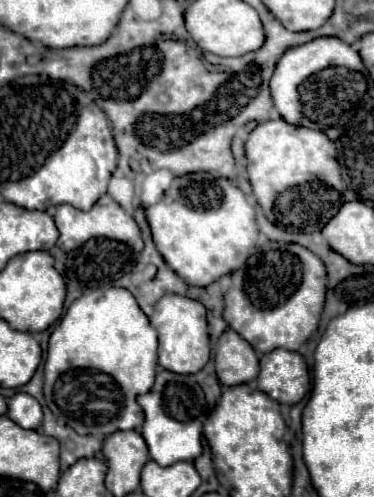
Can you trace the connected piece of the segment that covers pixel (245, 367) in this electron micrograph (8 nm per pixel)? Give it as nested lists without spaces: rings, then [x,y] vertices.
[[[227,329],[217,341],[215,371],[221,385],[249,383],[259,373],[255,351],[233,329]]]

